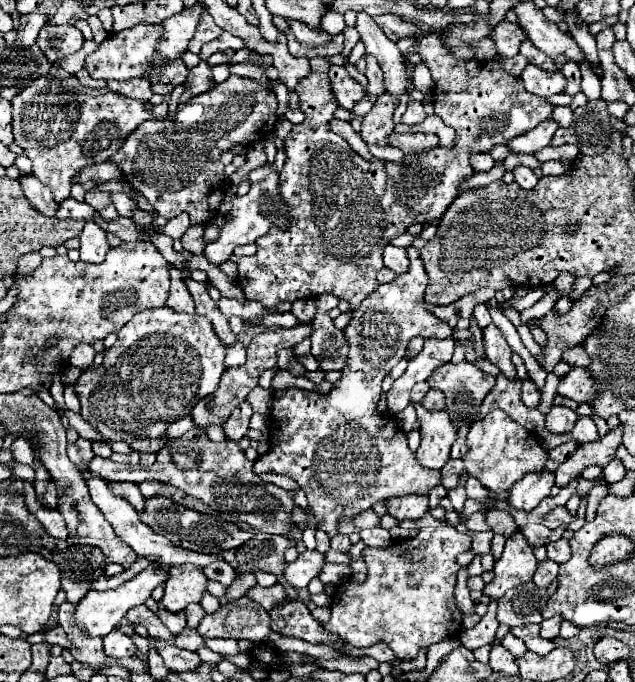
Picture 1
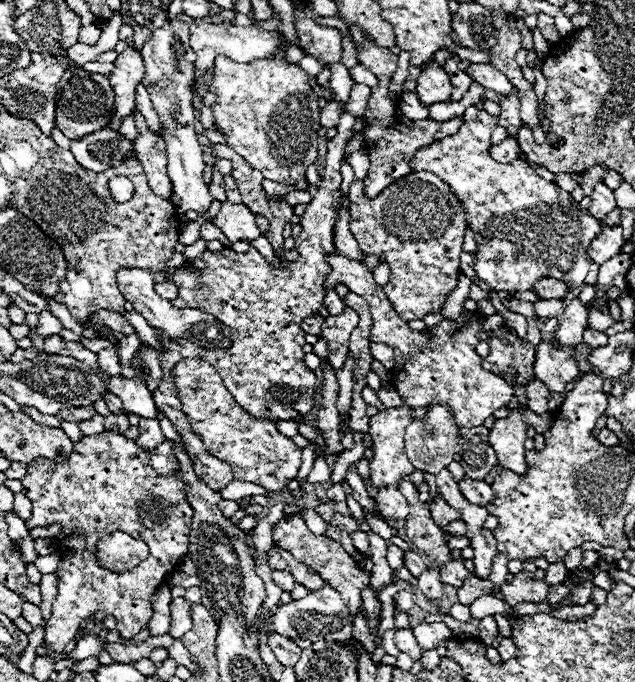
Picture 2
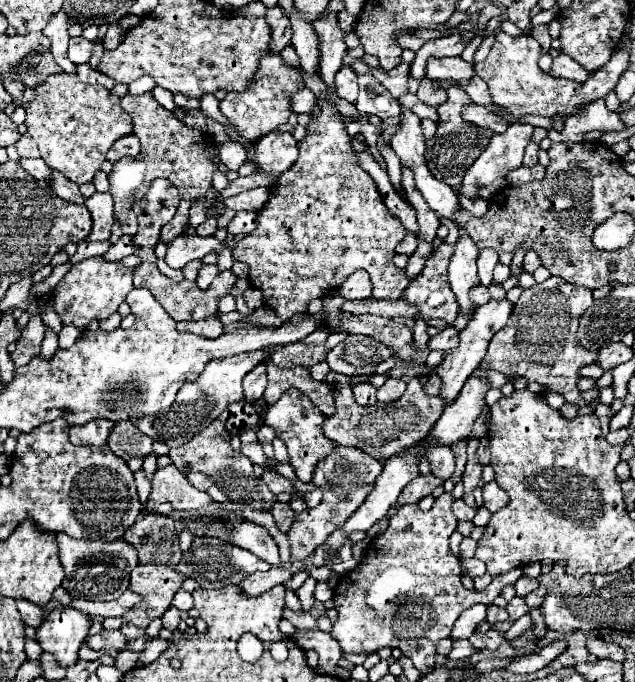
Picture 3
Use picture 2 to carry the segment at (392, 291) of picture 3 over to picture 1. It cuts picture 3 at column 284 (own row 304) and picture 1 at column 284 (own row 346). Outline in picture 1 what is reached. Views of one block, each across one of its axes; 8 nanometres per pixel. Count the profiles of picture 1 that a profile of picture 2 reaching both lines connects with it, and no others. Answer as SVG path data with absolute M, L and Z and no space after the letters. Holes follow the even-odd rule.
M438 32L424 34L424 36L418 40L418 54L420 54L422 62L426 62L428 68L432 70L434 92L436 92L436 96L434 96L436 116L440 116L444 122L454 122L456 140L454 140L452 148L442 148L442 146L438 146L436 150L430 150L430 152L412 154L412 156L410 156L410 164L408 164L408 156L406 156L402 162L396 162L396 166L394 166L394 168L396 168L396 188L394 188L394 180L390 180L388 174L386 174L386 162L384 162L384 160L374 158L372 162L368 162L368 160L360 158L360 156L348 146L348 142L344 142L344 138L338 138L338 134L330 132L328 122L332 120L334 110L338 108L338 104L336 104L334 98L332 98L328 76L326 76L326 74L316 74L316 72L312 72L308 78L304 78L304 80L296 86L296 92L298 92L300 102L302 102L300 108L306 112L306 120L304 120L300 126L294 126L292 132L286 136L286 140L284 140L284 142L286 142L286 164L284 164L284 170L280 172L280 194L284 196L284 200L286 200L286 204L288 204L288 208L290 208L290 210L288 210L290 226L288 226L286 230L270 230L266 236L262 236L262 238L256 240L258 252L256 252L254 256L248 256L246 260L238 260L238 284L242 286L242 290L244 290L244 294L246 294L248 300L256 300L256 302L260 302L260 304L266 306L266 308L272 308L272 306L278 304L278 300L282 300L282 302L294 302L294 300L304 300L304 298L310 298L310 296L316 296L316 294L330 292L330 294L334 294L334 296L338 296L338 298L348 300L348 302L352 304L352 308L356 308L356 306L368 296L368 292L374 292L374 290L378 288L376 272L384 266L384 264L382 264L382 250L384 250L384 246L390 244L390 240L396 238L398 234L404 234L406 228L412 226L412 224L418 224L418 222L420 222L420 224L430 224L430 222L436 222L436 220L442 218L442 214L446 212L446 208L448 208L448 206L452 204L452 200L458 196L458 190L460 190L462 182L466 182L466 180L474 174L474 170L472 170L472 166L470 166L470 160L468 160L470 154L474 154L474 152L490 152L496 144L506 144L506 142L510 142L514 136L532 130L534 126L538 126L542 120L550 118L550 114L552 114L552 106L550 106L544 98L534 96L534 94L528 94L528 92L524 90L524 84L520 82L520 78L514 78L514 76L510 76L508 72L504 72L504 68L502 68L502 64L500 64L498 60L486 62L484 68L482 68L482 72L478 74L478 78L468 80L470 76L468 76L468 72L466 72L466 68L464 68L464 60L458 60L452 52L448 52L448 48L444 46L444 42L442 42L442 38L440 38Z

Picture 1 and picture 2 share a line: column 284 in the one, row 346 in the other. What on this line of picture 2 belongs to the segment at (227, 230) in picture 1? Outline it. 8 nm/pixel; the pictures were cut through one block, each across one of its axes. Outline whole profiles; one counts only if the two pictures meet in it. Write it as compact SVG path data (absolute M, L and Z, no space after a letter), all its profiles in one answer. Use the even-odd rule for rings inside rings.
M118 268L116 272L116 282L120 286L120 292L124 294L124 298L128 302L132 302L134 310L140 312L148 324L152 328L164 330L170 338L190 338L194 340L194 344L202 344L202 348L228 348L230 346L230 328L220 322L216 316L210 316L206 312L200 310L190 310L190 308L174 308L170 304L170 300L160 298L154 292L154 280L152 280L152 272L150 270L142 270L142 268Z

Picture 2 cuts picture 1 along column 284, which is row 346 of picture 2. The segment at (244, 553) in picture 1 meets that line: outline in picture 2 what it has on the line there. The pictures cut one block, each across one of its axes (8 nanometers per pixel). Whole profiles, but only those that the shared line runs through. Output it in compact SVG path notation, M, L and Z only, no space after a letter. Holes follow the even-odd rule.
M548 340L536 346L538 356L534 362L534 374L538 380L546 384L550 392L564 392L564 386L578 376L578 364L574 358L574 350L560 346L560 350L552 348Z

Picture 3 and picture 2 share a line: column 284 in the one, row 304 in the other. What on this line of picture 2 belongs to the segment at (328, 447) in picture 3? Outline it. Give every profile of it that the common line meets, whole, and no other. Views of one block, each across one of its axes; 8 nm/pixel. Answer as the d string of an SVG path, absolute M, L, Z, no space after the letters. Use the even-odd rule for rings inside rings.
M412 172L410 176L396 180L390 188L386 188L386 192L382 192L382 196L374 198L374 200L364 198L364 182L362 180L356 180L350 186L348 196L352 202L350 232L354 234L360 250L364 254L384 256L386 262L390 264L392 282L388 282L384 286L384 292L390 298L398 316L402 320L410 322L410 320L422 320L426 314L432 314L432 312L442 314L448 294L458 286L460 252L462 252L464 232L468 228L466 212L464 212L460 200L456 198L454 190L430 172Z

